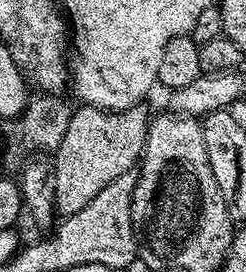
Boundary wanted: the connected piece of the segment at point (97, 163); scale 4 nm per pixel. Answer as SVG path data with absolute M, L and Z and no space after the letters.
M144 104L133 105L119 113L90 105L73 109L67 132L63 134L63 143L59 143L52 158L55 203L62 218L75 215L75 211L83 211L83 207L87 207L87 203L107 187L107 183L115 183L119 175L130 172L140 162L151 120L151 113L145 108Z

